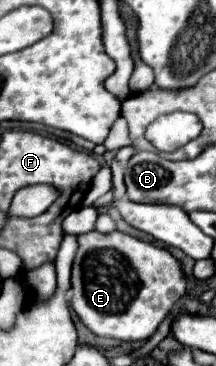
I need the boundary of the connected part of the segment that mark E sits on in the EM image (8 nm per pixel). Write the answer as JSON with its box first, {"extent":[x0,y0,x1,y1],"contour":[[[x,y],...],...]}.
{"extent":[72,230,186,342],"contour":[[[94,230],[78,236],[78,252],[72,264],[72,308],[86,324],[86,328],[96,336],[116,338],[124,342],[136,342],[138,338],[148,340],[184,294],[186,278],[182,274],[180,262],[168,250],[156,248],[120,230],[110,234]]]}

